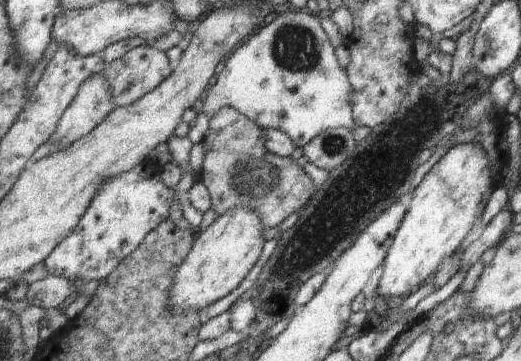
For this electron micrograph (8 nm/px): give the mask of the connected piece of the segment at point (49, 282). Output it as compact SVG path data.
M47 275L28 285L26 298L30 305L38 305L44 310L51 309L51 307L60 308L62 303L69 301L73 292L80 289L81 287L72 287L68 279Z

